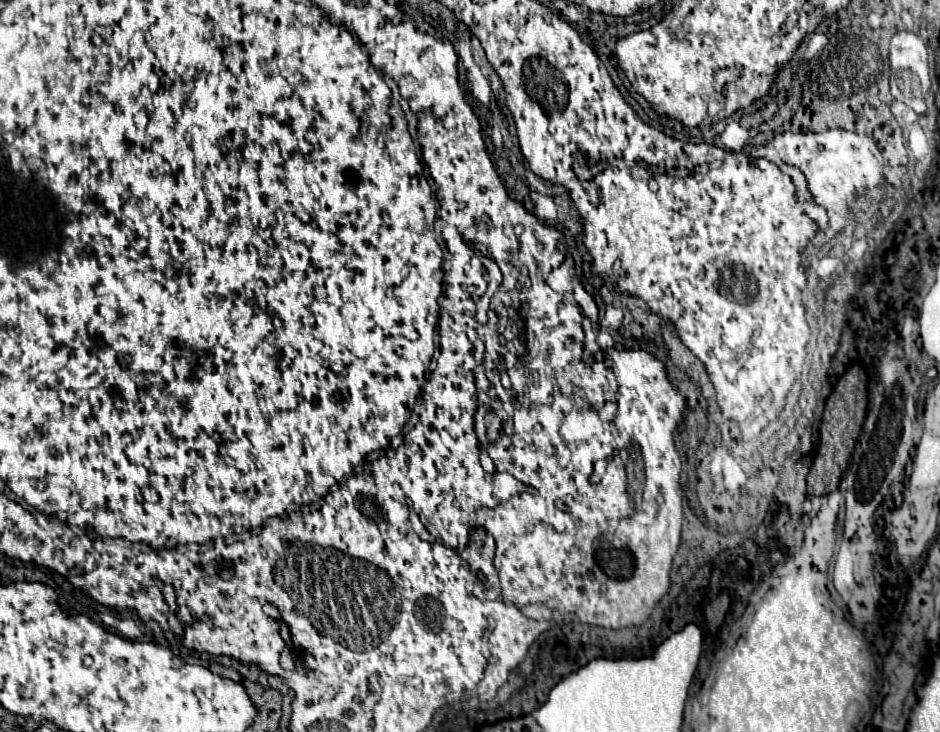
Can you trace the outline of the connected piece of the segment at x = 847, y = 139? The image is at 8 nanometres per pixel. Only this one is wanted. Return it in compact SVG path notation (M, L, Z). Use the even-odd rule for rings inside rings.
M827 130L823 134L783 134L781 136L781 160L803 170L807 182L811 184L811 194L831 216L845 216L847 202L843 204L841 192L851 196L861 190L871 190L885 184L883 176L883 156L877 144L857 132L847 130Z

